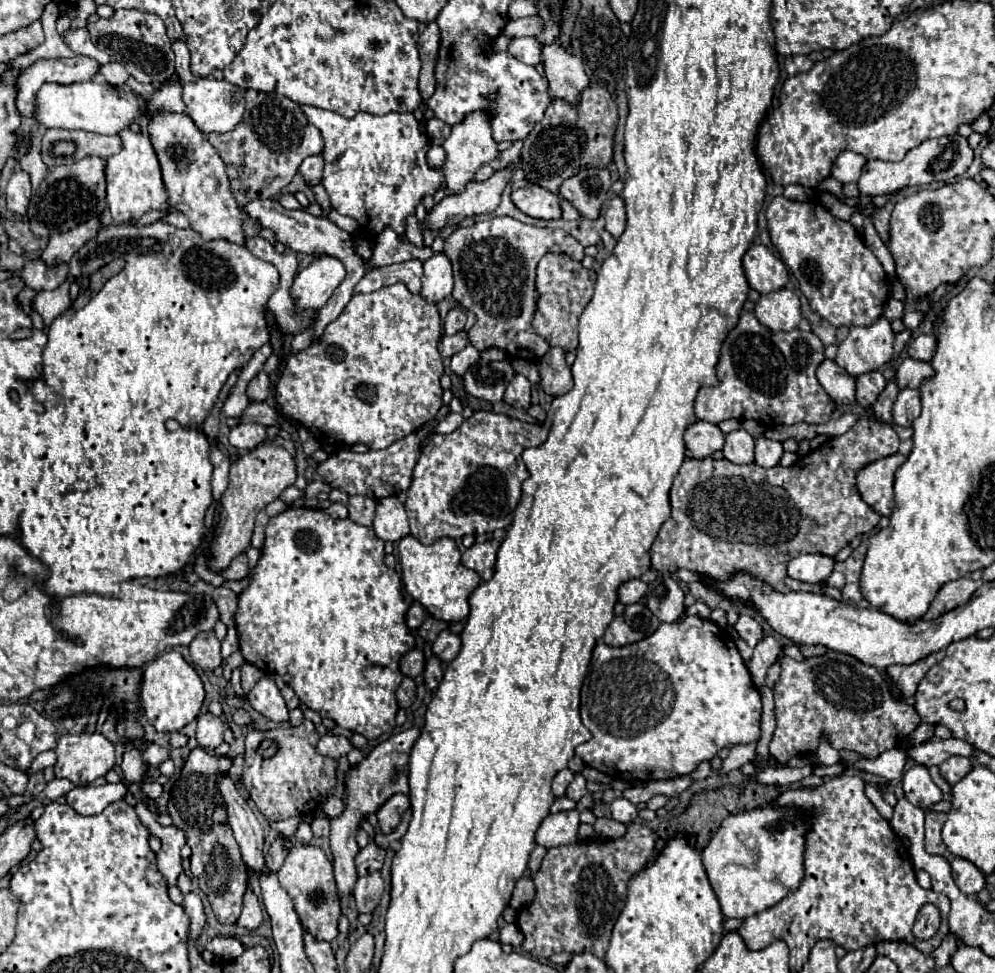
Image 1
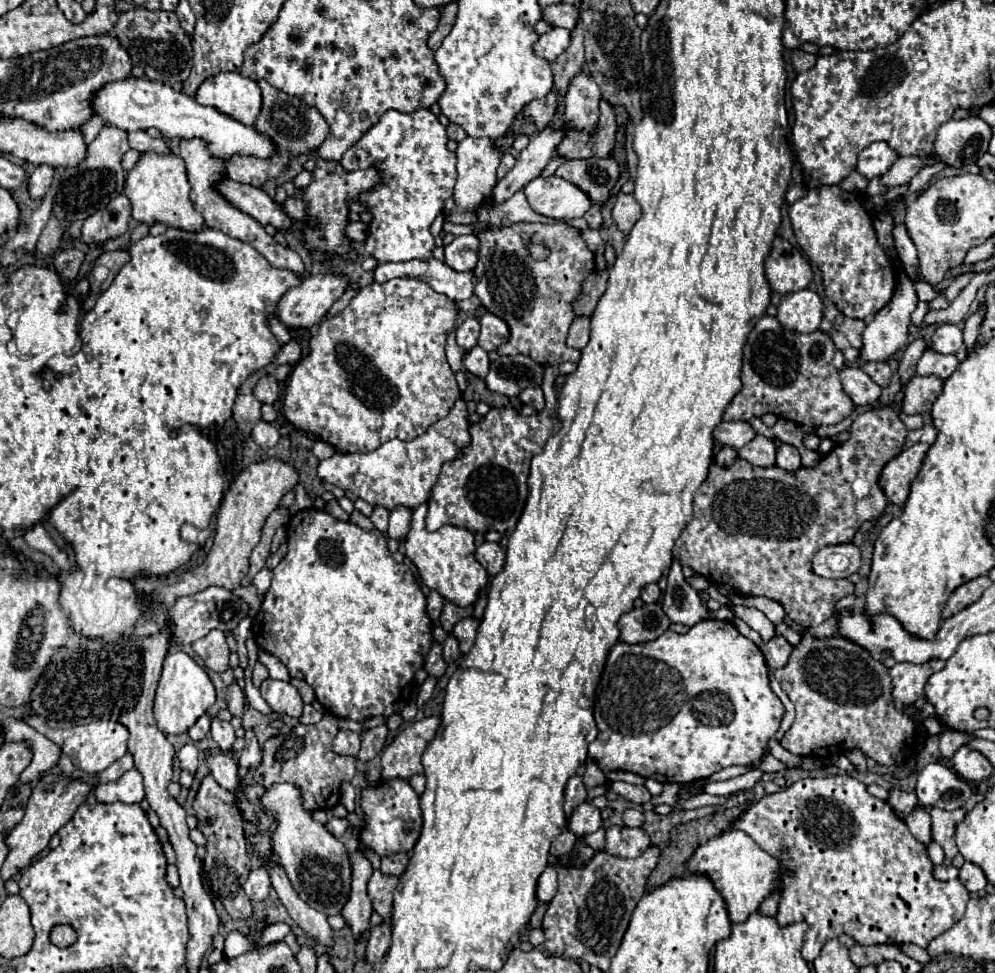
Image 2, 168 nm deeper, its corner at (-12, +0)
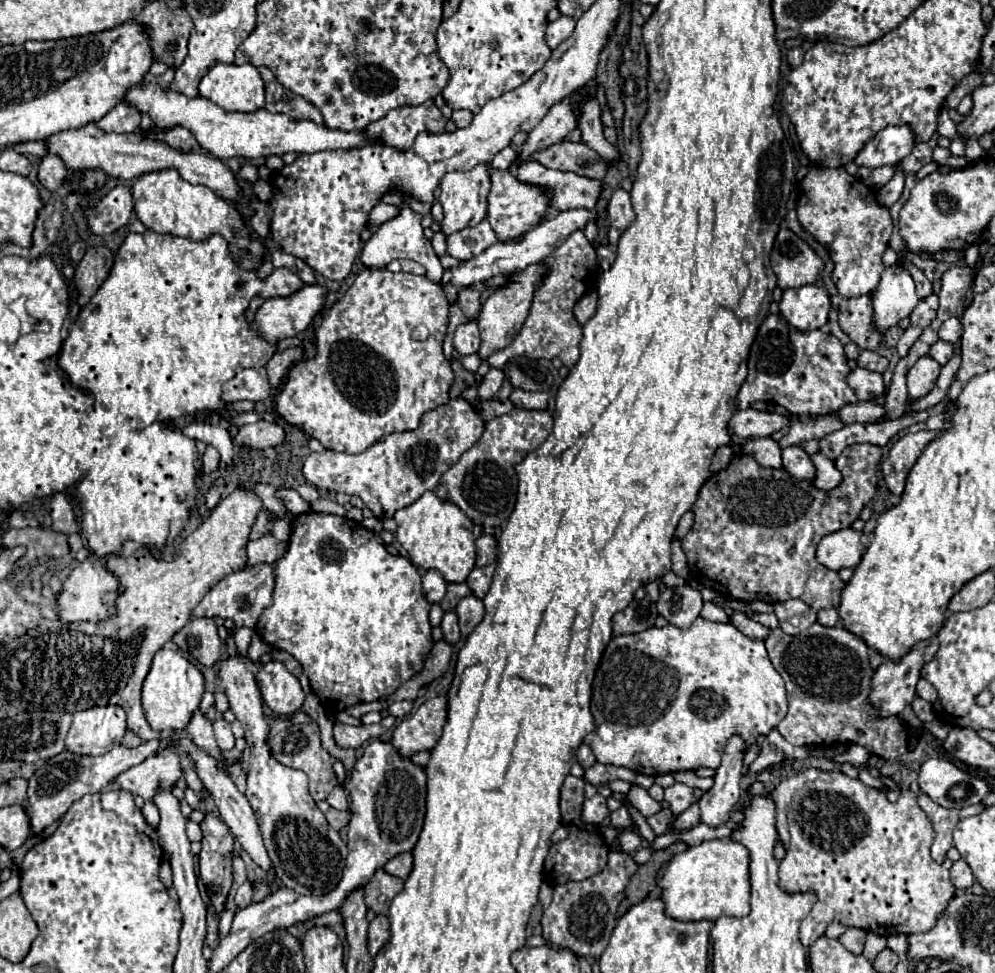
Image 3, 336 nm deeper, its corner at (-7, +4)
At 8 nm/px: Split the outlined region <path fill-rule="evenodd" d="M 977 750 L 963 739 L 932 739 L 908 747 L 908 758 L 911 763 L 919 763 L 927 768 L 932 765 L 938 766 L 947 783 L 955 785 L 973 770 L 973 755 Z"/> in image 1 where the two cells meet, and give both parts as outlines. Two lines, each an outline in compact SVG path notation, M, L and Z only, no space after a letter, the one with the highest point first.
M950 737L944 740L932 739L920 745L908 747L908 758L911 763L932 767L954 755L972 758L978 749L963 739Z
M954 755L954 757L949 757L949 759L943 761L938 767L947 783L955 785L973 770L974 764L972 758Z

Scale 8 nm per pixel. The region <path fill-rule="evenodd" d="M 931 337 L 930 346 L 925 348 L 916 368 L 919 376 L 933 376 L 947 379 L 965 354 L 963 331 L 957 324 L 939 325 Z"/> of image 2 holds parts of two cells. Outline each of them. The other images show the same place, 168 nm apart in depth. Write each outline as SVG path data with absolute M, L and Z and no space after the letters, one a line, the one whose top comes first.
M945 323L939 325L931 337L930 348L941 355L956 355L958 357L965 354L966 346L963 331L957 324Z
M930 347L925 348L916 368L916 374L919 376L933 376L938 379L947 379L953 374L961 357L956 355L941 355L933 351Z

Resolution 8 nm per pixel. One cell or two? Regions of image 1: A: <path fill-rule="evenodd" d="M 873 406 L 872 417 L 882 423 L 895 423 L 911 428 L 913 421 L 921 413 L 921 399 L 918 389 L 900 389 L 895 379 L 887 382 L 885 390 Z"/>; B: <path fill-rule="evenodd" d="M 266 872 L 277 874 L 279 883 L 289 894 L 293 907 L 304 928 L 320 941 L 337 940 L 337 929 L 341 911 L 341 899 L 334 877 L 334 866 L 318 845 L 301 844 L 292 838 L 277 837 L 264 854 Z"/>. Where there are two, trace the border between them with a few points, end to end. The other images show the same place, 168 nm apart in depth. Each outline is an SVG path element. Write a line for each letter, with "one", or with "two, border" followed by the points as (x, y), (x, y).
A: two, border (900, 389), (891, 408), (892, 421)
B: two, border (293, 841), (287, 849), (284, 860), (276, 873)

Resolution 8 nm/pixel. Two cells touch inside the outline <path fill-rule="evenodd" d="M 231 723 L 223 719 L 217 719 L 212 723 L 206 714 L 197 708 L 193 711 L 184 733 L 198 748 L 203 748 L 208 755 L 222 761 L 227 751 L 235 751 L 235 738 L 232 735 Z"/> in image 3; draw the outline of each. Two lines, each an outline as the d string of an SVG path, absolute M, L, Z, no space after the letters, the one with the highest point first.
M197 708L197 711L193 711L184 733L190 736L191 741L194 742L198 748L203 748L203 751L208 752L208 755L211 755L214 759L220 761L224 759L225 753L221 752L215 739L213 723L199 708Z
M217 719L213 723L213 731L215 733L215 739L221 752L228 754L227 751L230 749L231 752L235 751L235 738L232 735L231 723L223 719Z

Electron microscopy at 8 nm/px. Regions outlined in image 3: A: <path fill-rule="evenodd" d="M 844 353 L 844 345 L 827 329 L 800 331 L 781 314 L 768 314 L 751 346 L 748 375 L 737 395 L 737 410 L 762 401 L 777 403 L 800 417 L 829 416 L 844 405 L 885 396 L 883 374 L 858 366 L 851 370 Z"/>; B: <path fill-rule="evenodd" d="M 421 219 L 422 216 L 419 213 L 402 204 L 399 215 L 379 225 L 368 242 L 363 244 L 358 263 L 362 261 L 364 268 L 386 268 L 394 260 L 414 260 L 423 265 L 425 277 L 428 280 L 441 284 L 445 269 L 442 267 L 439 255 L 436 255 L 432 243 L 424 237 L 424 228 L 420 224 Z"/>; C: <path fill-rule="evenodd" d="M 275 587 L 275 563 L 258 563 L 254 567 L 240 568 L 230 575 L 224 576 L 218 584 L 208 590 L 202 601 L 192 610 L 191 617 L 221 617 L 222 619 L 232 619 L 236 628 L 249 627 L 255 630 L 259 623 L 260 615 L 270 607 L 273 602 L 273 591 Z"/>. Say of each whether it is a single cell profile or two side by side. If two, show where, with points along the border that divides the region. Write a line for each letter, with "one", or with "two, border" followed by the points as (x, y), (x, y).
A: two, border (850, 369), (846, 381), (858, 399)
B: one
C: one

